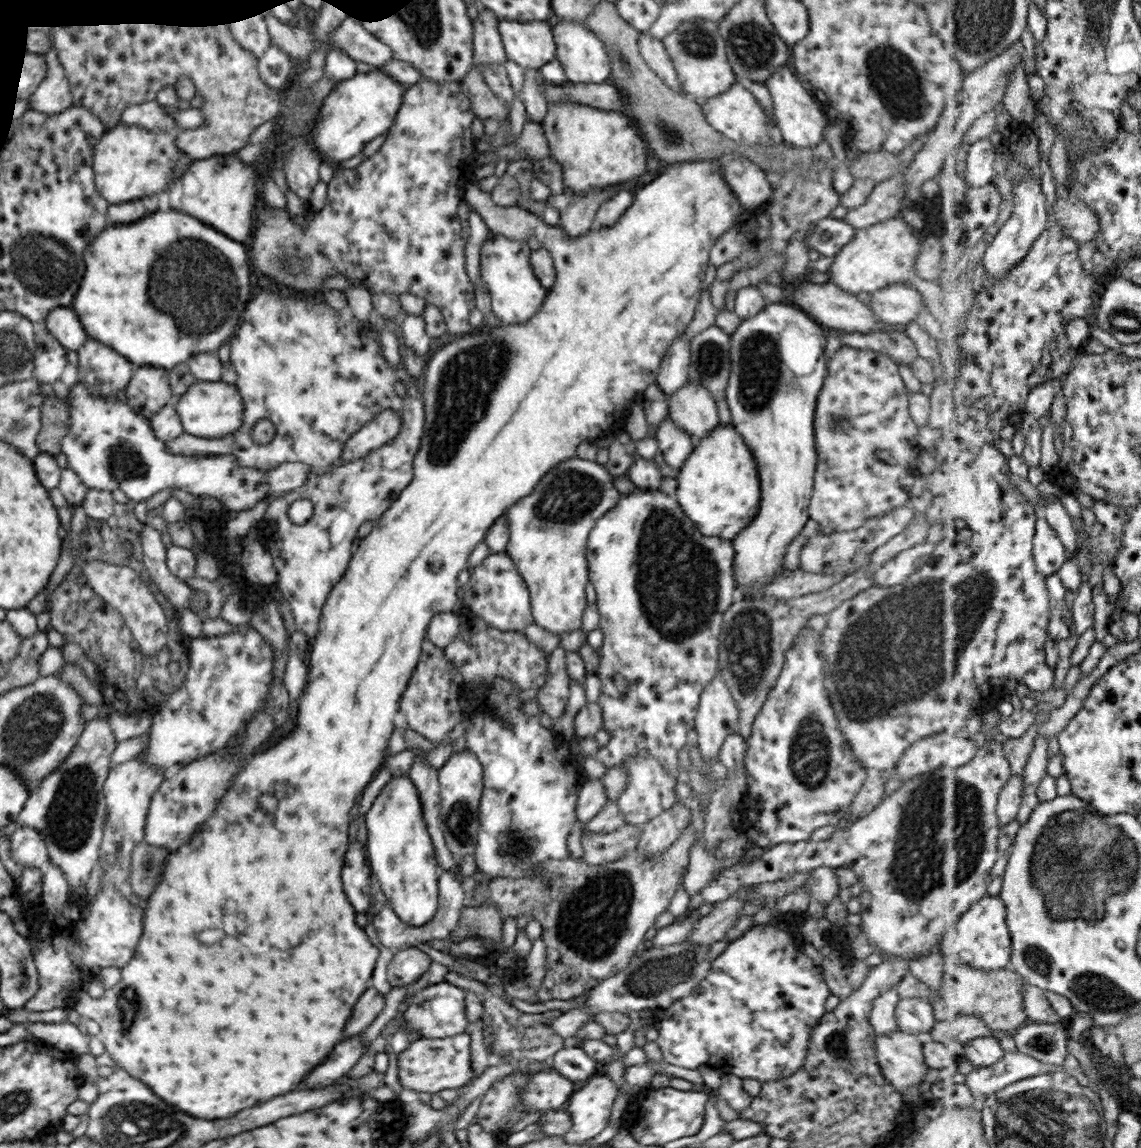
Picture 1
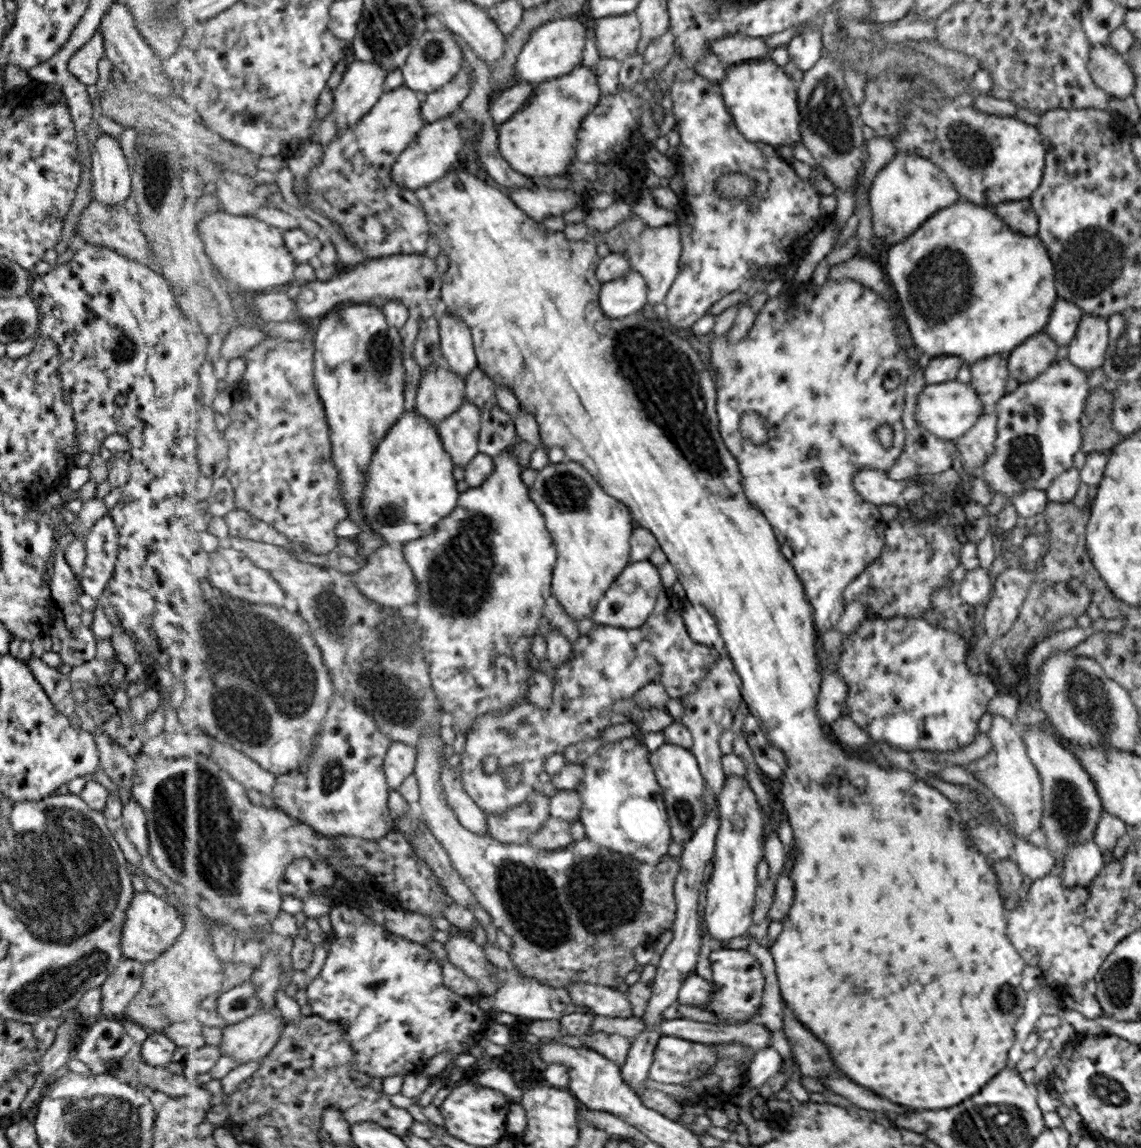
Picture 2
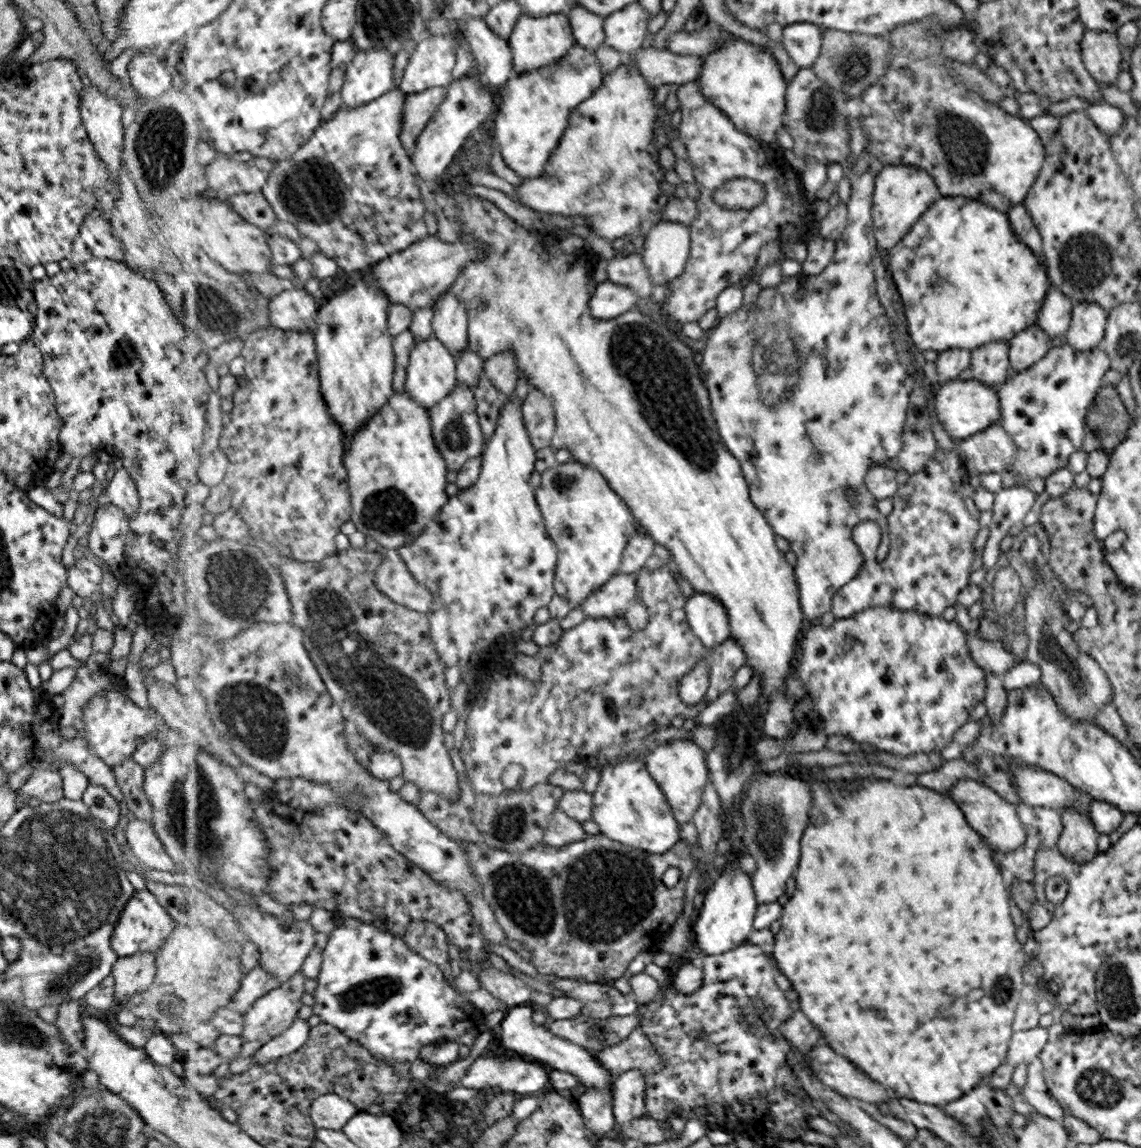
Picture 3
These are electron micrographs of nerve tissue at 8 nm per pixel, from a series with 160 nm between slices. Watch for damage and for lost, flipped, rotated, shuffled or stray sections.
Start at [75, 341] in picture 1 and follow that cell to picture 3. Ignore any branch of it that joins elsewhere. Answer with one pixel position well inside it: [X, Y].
[1054, 319]

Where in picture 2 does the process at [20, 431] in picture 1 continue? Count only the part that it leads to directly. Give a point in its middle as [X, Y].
[1132, 407]

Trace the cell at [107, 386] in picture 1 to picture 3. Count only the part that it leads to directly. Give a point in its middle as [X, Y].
[1028, 348]

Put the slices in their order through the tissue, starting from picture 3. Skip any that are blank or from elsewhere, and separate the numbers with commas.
3, 2, 1

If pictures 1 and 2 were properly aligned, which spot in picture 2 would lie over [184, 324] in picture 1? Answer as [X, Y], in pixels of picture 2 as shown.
[956, 324]

